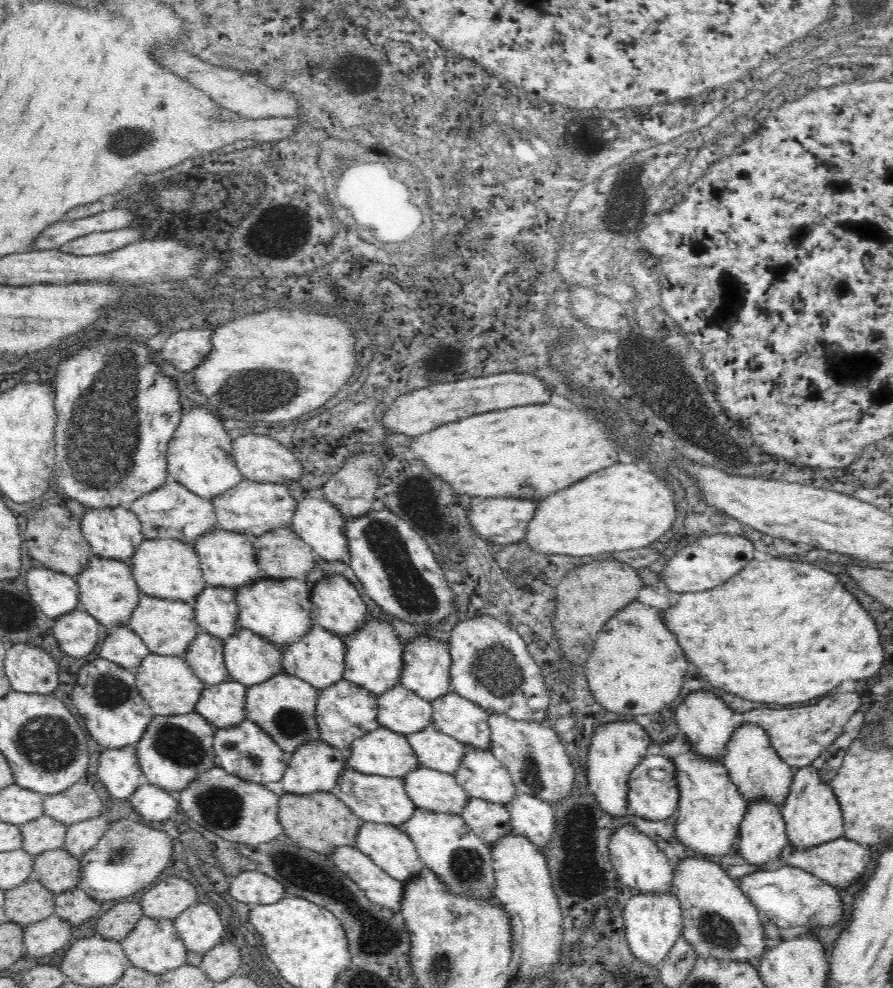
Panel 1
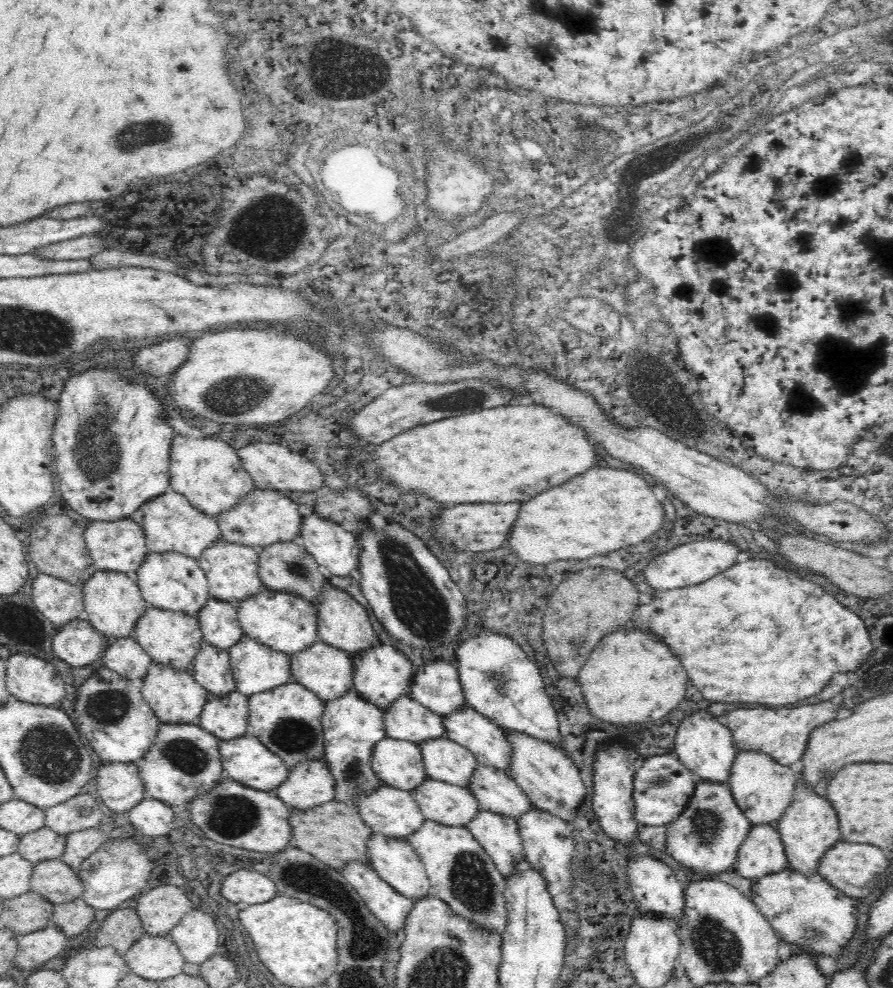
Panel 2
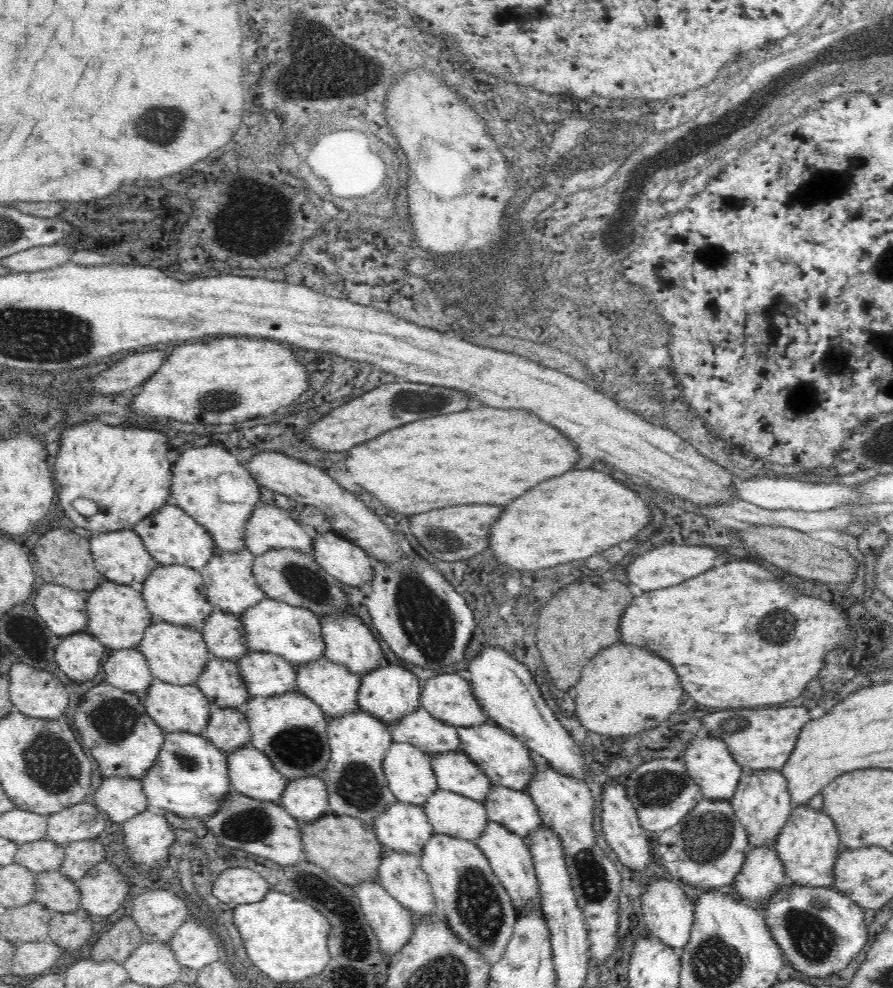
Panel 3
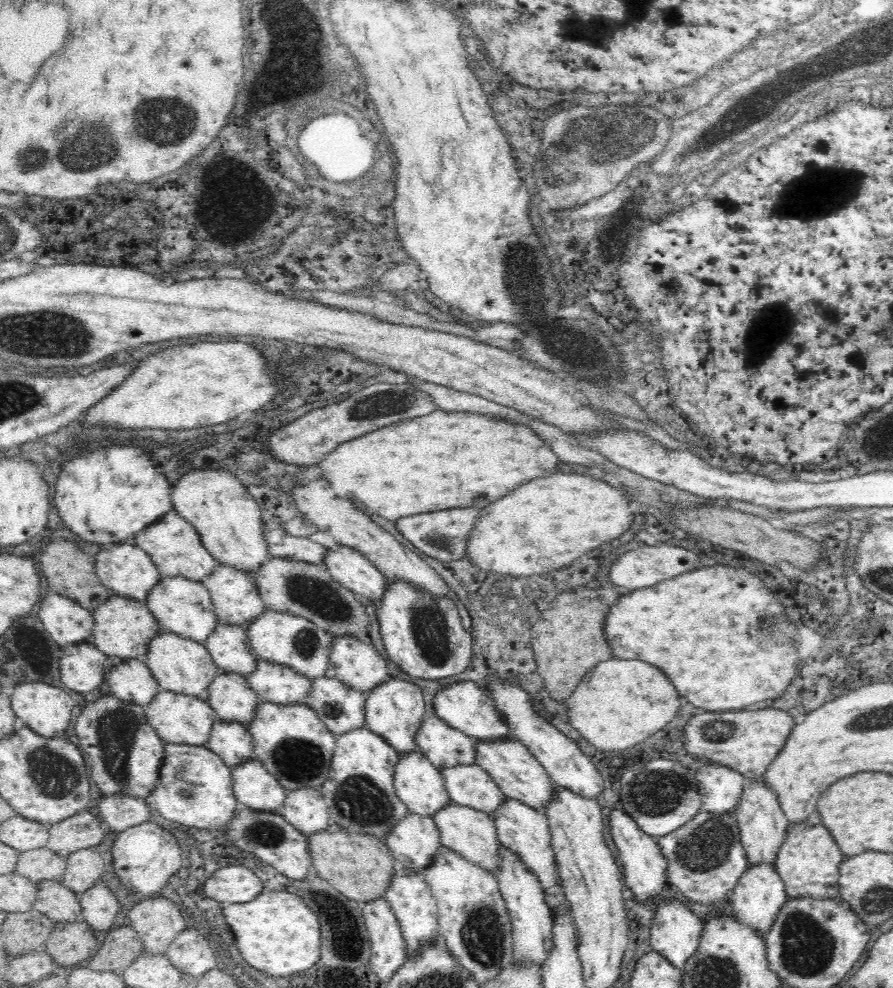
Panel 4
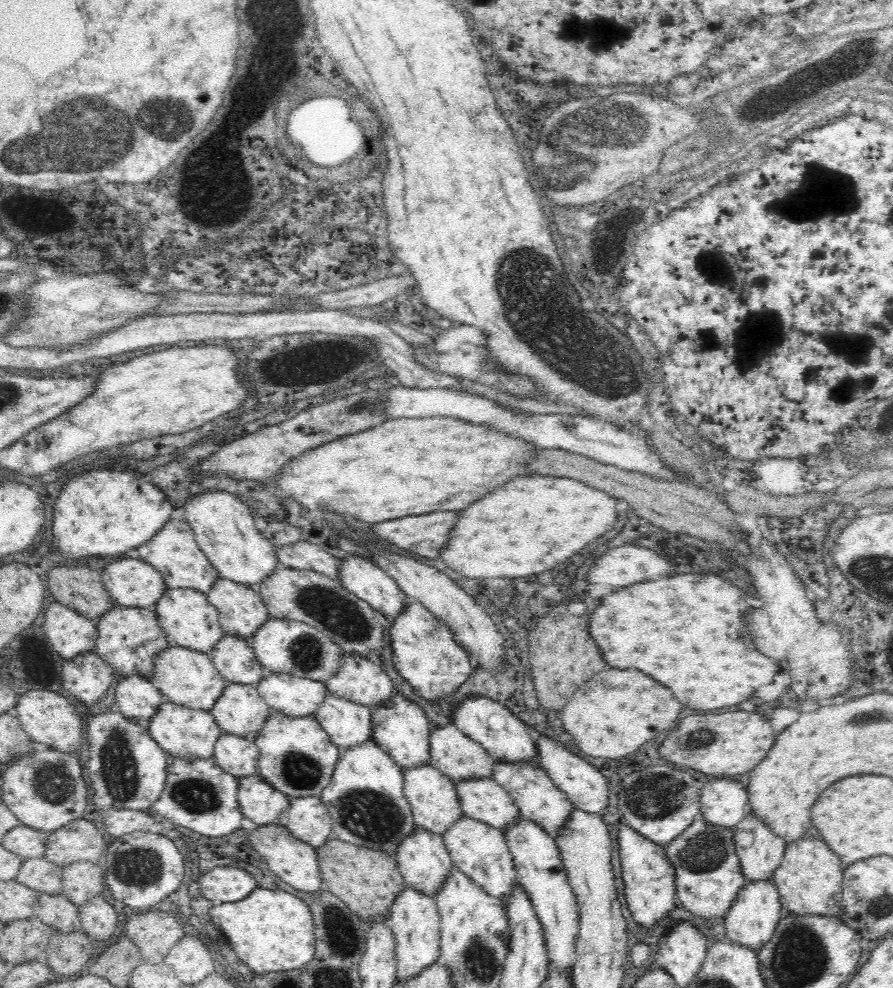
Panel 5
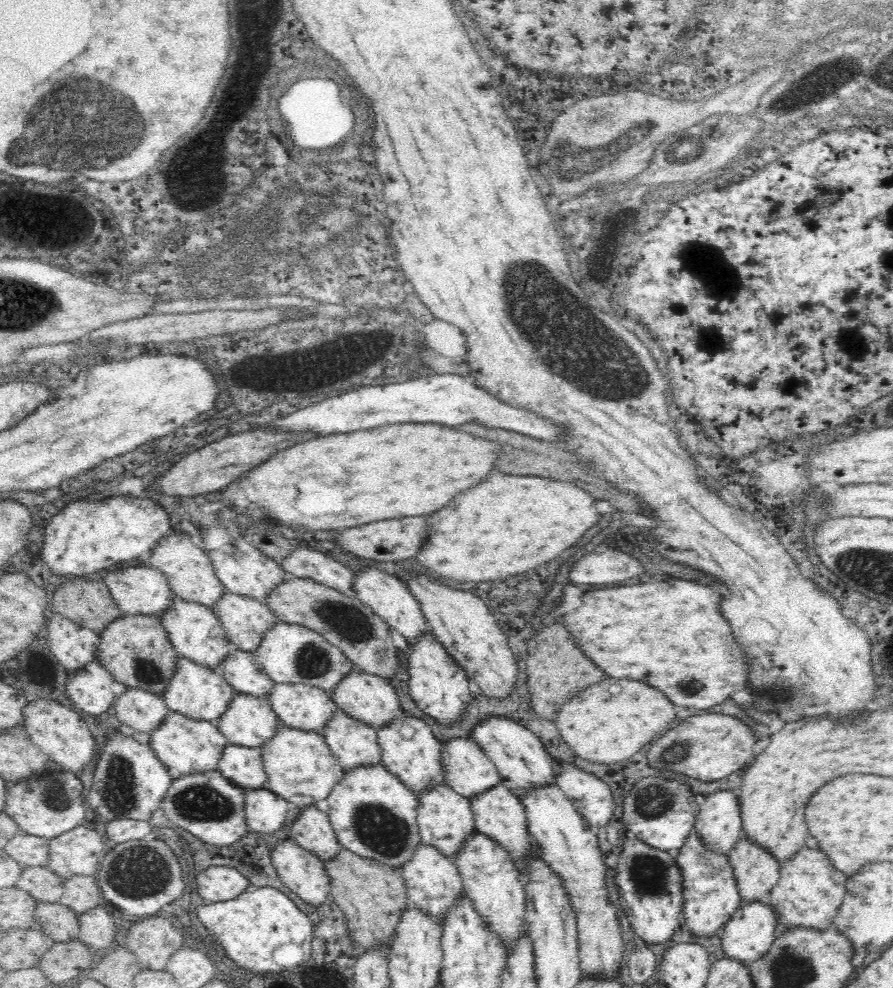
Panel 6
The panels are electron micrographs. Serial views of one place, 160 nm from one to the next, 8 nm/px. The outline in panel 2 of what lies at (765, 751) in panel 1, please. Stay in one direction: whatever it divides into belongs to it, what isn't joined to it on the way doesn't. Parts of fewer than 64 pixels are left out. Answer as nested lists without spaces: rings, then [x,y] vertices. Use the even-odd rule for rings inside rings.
[[[757,750],[737,751],[728,784],[736,804],[752,826],[776,824],[790,806],[798,775],[789,766],[778,764],[771,756]]]

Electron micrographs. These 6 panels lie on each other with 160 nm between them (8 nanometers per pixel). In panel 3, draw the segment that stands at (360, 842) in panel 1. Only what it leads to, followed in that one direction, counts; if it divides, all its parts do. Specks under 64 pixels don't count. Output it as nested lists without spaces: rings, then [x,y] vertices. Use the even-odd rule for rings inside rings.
[[[390,848],[382,850],[382,860],[378,866],[378,882],[385,888],[392,898],[409,909],[416,924],[426,921],[428,914],[436,910],[434,895],[427,874],[422,870],[421,859],[416,854],[394,852]]]

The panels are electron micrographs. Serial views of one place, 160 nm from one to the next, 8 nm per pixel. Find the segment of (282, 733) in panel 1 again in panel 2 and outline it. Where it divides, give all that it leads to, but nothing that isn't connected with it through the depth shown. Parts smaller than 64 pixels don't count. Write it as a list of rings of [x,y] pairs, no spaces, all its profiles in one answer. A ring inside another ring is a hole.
[[[291,681],[271,691],[249,696],[249,732],[279,756],[288,769],[304,760],[323,760],[325,735],[321,722],[324,708],[325,702],[312,691]]]

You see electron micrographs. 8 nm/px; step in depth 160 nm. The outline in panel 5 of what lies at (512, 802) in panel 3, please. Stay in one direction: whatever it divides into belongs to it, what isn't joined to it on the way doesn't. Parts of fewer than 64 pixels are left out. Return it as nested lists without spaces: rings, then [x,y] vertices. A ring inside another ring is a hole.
[[[521,814],[518,816],[518,822],[503,832],[514,859],[517,882],[528,893],[536,918],[542,925],[550,961],[549,971],[572,970],[577,960],[580,909],[568,882],[555,837],[546,834],[535,822],[521,818]]]

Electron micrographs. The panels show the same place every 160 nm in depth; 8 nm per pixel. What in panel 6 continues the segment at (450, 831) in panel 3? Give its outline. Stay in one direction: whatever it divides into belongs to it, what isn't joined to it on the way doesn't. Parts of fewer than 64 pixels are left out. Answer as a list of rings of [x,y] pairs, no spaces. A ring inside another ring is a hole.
[[[474,830],[472,836],[468,836],[466,842],[462,844],[462,848],[458,850],[454,861],[463,882],[463,892],[473,900],[474,910],[488,923],[490,931],[500,934],[502,943],[510,948],[514,942],[518,941],[527,932],[527,922],[524,920],[527,900],[524,890],[525,880],[519,874],[513,860],[508,856],[508,851],[495,840]]]

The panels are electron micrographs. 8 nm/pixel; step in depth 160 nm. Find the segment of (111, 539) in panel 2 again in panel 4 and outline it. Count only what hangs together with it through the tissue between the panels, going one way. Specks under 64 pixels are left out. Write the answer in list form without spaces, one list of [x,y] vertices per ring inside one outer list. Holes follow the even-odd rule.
[[[134,542],[102,546],[93,550],[93,553],[98,578],[111,595],[146,602],[152,588],[155,588],[160,582],[161,574],[157,566],[152,562],[150,556],[138,548]]]

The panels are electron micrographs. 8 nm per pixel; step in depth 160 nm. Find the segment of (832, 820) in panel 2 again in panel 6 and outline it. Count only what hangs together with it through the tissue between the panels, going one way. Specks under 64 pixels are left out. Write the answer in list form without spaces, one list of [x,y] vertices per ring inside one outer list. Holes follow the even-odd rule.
[[[804,847],[790,860],[781,864],[779,880],[768,896],[768,903],[786,929],[808,928],[824,931],[833,925],[833,919],[847,891],[848,876],[833,866],[824,852]]]

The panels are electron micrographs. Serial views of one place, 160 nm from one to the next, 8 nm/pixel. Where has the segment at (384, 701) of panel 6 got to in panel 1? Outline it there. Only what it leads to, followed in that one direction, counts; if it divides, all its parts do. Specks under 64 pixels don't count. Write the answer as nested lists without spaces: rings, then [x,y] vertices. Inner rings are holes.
[[[326,574],[321,577],[316,587],[311,590],[311,621],[313,626],[321,626],[328,632],[344,639],[356,630],[360,630],[366,622],[367,606],[359,596],[354,584],[345,576]]]

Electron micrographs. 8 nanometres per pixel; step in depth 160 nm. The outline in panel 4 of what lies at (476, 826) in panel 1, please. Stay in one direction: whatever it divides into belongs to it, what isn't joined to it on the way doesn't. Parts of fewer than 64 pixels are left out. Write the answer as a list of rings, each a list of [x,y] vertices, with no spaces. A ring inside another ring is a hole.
[[[500,846],[498,856],[502,857],[502,862],[500,862],[500,870],[496,872],[496,878],[513,928],[514,952],[511,963],[530,961],[536,965],[543,965],[553,948],[553,918],[549,906],[545,903],[545,894],[537,876],[532,874],[513,852]]]

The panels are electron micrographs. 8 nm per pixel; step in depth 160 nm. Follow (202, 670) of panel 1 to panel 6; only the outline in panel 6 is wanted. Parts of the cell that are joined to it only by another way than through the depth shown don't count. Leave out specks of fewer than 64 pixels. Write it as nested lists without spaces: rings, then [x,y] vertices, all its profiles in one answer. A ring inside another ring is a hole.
[[[238,692],[228,710],[218,720],[217,726],[228,740],[228,745],[261,748],[274,739],[280,724],[267,697]]]

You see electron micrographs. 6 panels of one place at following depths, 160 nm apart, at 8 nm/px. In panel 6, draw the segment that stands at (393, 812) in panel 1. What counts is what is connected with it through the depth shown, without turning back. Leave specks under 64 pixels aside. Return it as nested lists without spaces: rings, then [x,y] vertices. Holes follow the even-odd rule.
[[[418,844],[412,860],[408,860],[400,871],[407,888],[407,908],[417,908],[430,916],[444,920],[446,912],[462,896],[463,882],[455,861],[450,856],[444,856],[433,846]]]

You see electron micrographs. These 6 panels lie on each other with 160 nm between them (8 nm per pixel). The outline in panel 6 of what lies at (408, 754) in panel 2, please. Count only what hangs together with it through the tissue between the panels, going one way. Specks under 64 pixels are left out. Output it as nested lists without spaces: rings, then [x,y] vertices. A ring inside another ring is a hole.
[[[438,784],[418,796],[417,823],[421,836],[421,844],[433,846],[444,856],[450,856],[454,860],[462,844],[468,836],[472,836],[475,830],[474,813],[470,799],[454,792],[446,784]]]

